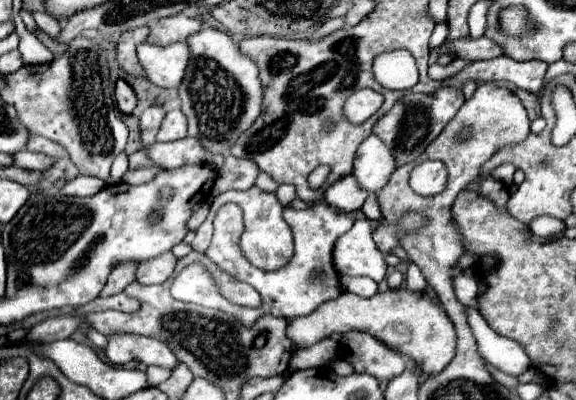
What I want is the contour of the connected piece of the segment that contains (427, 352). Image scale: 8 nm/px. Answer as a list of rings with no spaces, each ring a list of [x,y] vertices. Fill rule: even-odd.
[[[396,288],[378,292],[372,298],[362,298],[352,292],[344,292],[336,300],[324,302],[308,316],[300,316],[288,322],[286,334],[296,348],[308,348],[332,334],[344,334],[350,330],[362,330],[382,340],[386,346],[396,348],[416,362],[424,376],[442,372],[456,356],[456,330],[444,308],[432,302],[426,292],[412,292],[408,288]]]

